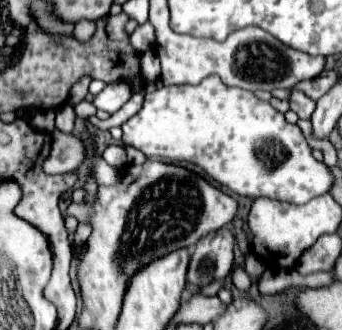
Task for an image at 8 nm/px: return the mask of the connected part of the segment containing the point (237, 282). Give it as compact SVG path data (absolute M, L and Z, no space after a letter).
M240 266L235 267L232 274L233 284L241 291L246 291L252 285L252 280L249 278L244 269Z

